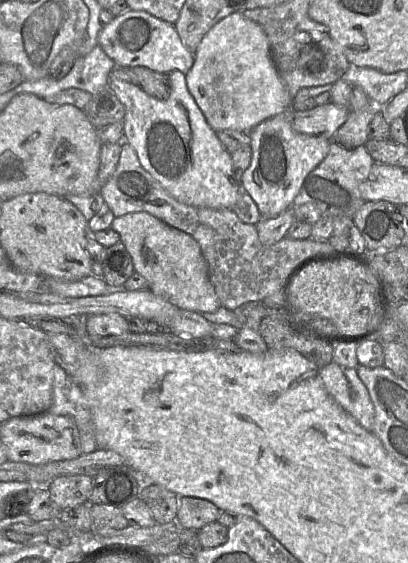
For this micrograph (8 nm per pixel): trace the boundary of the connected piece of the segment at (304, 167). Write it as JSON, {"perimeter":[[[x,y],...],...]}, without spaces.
{"perimeter":[[[291,107],[289,110],[268,118],[249,132],[251,138],[251,164],[243,173],[242,184],[245,191],[258,206],[263,219],[270,219],[293,207],[306,177],[326,158],[331,141],[324,137],[302,134],[291,126]]]}

